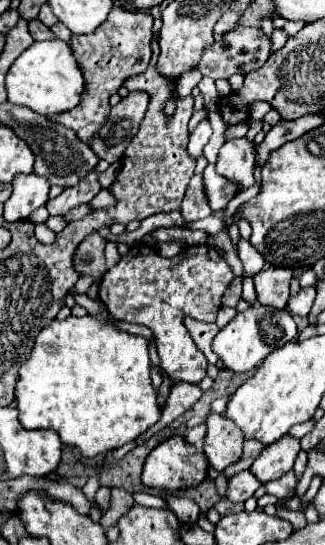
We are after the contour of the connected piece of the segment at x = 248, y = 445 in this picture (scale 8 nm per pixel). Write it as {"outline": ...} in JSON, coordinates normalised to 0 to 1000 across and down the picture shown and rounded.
{"outline":[[[763,806],[763,809],[751,813],[751,835],[745,835],[745,842],[738,842],[732,850],[720,850],[720,853],[708,853],[708,857],[695,857],[695,861],[689,861],[695,875],[714,875],[714,872],[720,872],[720,868],[732,868],[732,864],[769,861],[769,850],[782,846],[782,839],[788,839],[812,820],[818,820],[818,817],[812,817],[806,809]]]}

